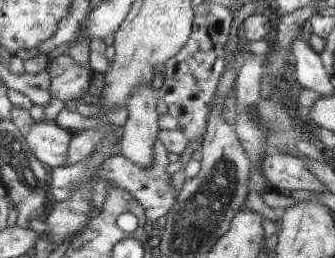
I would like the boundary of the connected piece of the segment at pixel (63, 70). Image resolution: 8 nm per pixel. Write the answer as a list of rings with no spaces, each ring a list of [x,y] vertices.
[[[60,53],[48,64],[48,91],[50,98],[56,100],[78,99],[82,93],[88,92],[92,79],[92,70],[88,64],[80,66],[67,53]]]

